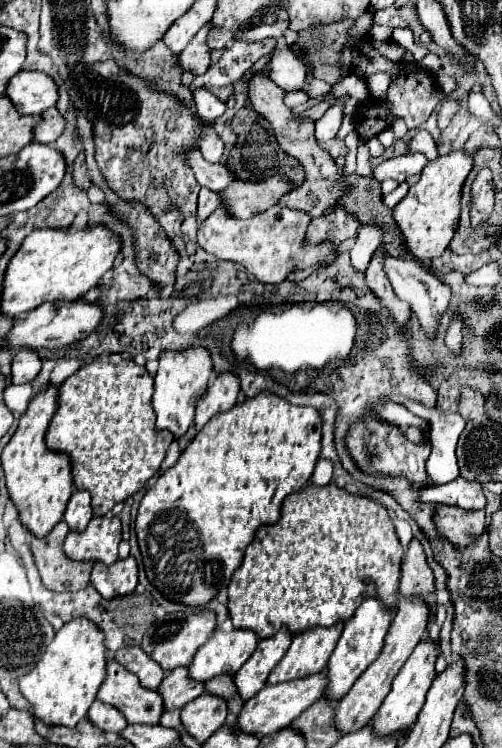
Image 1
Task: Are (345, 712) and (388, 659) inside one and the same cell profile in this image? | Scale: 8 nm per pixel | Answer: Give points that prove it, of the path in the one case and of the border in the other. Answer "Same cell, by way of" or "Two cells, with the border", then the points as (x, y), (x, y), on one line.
Same cell, by way of (345, 710)

